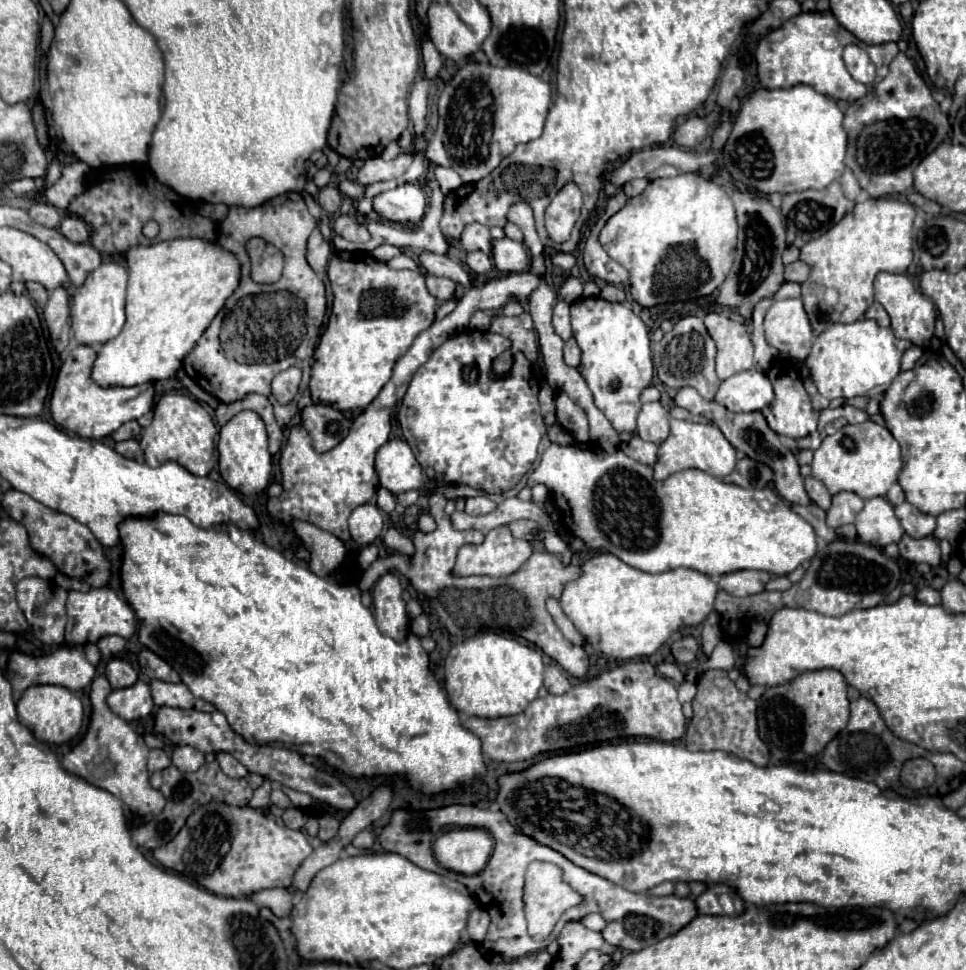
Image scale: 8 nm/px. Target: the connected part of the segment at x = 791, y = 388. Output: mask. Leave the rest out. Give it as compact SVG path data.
M774 365L768 369L768 377L770 377L772 387L774 387L774 401L762 409L762 415L766 417L770 429L776 431L778 435L786 435L786 437L794 437L794 439L806 437L812 431L816 431L818 411L812 409L810 397L806 393L804 383L798 377L798 373L794 369L784 369L782 365Z

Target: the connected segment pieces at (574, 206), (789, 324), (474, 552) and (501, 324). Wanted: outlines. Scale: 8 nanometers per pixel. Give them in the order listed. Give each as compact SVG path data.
M574 183L564 185L546 209L546 231L554 243L564 243L580 217L582 193Z
M802 299L776 301L764 317L766 341L782 353L796 359L804 359L810 351L814 333L808 323L808 315L802 307Z
M496 527L490 533L486 533L484 543L480 545L464 545L458 551L458 559L456 559L456 567L454 573L456 575L488 575L488 577L506 577L516 573L526 561L528 557L534 553L532 545L526 539L516 539L512 537L510 529L504 527Z
M522 313L518 317L498 315L492 319L490 331L510 339L512 347L516 351L522 351L530 363L538 361L538 357L540 357L538 355L538 337L536 337L536 331L532 325L532 317L528 313Z

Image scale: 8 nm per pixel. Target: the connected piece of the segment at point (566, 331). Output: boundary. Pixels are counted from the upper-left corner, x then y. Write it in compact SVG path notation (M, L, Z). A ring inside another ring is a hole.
M558 301L554 305L554 317L552 317L552 325L556 329L556 333L568 341L570 333L572 333L572 327L570 327L570 305L566 301Z

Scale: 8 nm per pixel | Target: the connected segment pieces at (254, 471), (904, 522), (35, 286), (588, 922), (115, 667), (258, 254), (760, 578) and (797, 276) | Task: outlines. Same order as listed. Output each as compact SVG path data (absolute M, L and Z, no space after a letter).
M240 411L222 429L218 439L218 461L222 479L242 495L256 495L268 487L272 471L272 455L268 451L268 437L264 421L254 411Z
M902 503L902 505L898 505L894 511L896 511L896 517L898 517L900 525L904 527L904 531L906 531L908 535L912 535L914 539L928 537L928 535L932 535L932 531L936 529L936 517L918 511L918 509L916 509L914 505L910 505L910 503Z
M26 283L26 289L28 289L28 295L30 299L38 305L38 307L44 307L46 301L48 301L48 291L40 285L40 283Z
M590 913L590 915L582 917L582 919L580 919L580 923L582 923L586 929L592 929L592 931L602 931L602 929L606 927L604 919L602 919L598 913Z
M112 659L106 665L106 679L110 681L112 689L124 689L138 681L138 673L132 669L130 663L126 663L122 659Z
M262 239L262 247L258 247L260 241L256 241L256 247L250 247L250 259L252 259L252 281L256 283L276 283L282 275L284 255L266 243Z
M734 571L718 579L718 587L734 597L748 597L764 591L770 573L766 571Z
M794 261L784 269L784 279L786 281L796 281L796 283L804 283L804 279L808 279L808 265L802 261Z

